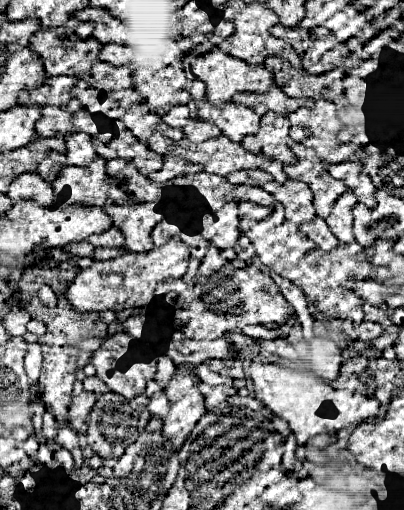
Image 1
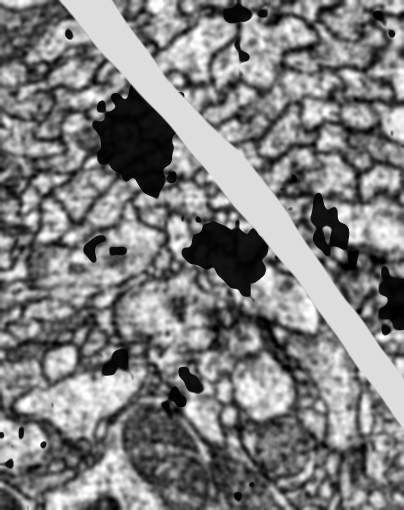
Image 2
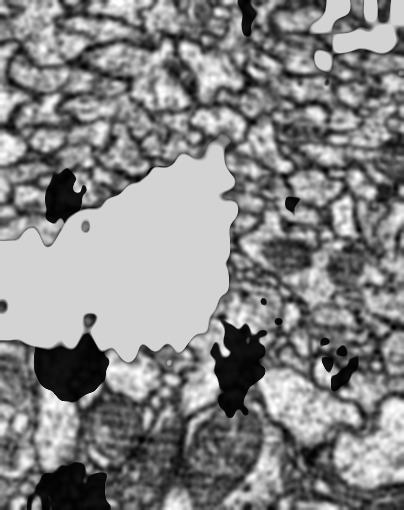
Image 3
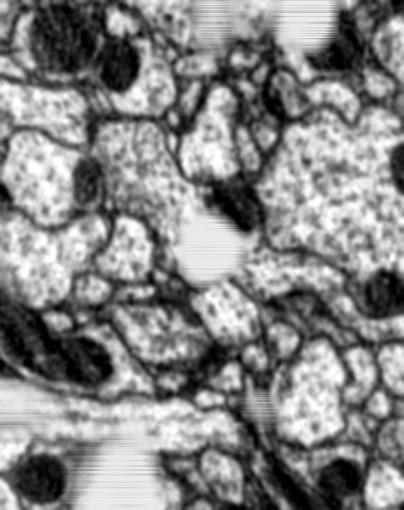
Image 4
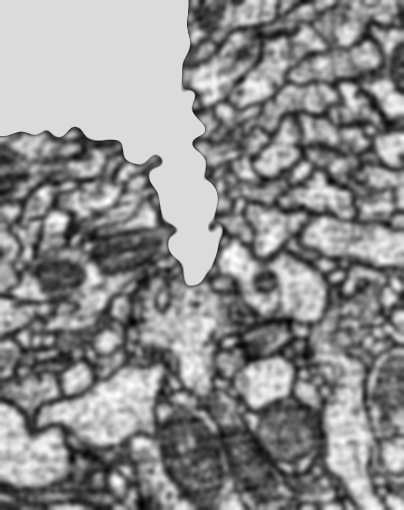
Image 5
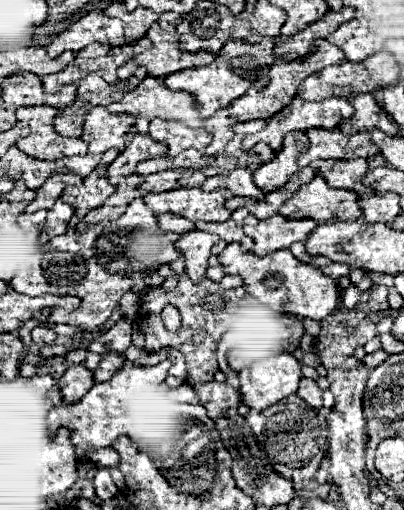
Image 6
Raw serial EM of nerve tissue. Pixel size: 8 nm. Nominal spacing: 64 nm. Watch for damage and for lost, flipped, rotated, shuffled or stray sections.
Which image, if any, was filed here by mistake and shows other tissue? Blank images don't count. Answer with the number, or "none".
4

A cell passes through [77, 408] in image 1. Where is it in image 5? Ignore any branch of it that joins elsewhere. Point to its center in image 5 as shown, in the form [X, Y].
[308, 394]

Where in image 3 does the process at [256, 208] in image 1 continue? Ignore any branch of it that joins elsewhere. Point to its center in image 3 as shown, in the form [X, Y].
[242, 221]

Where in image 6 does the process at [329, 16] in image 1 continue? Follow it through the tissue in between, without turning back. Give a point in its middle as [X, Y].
[95, 27]

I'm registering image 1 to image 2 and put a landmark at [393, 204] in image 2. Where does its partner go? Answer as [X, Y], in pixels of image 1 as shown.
[17, 214]

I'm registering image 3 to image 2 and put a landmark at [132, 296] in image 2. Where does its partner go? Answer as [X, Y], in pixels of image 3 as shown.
[276, 292]

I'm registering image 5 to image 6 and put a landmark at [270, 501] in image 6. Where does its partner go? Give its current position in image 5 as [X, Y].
[264, 501]

